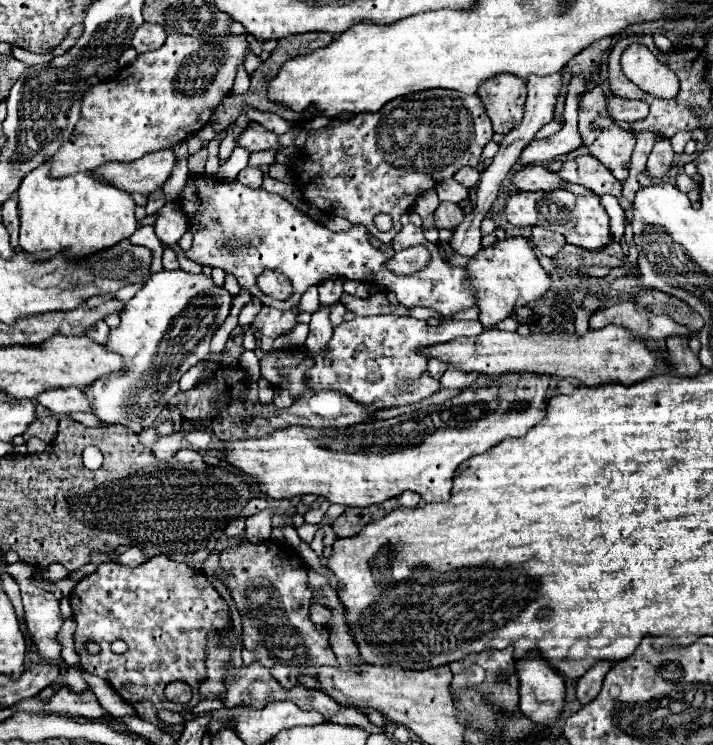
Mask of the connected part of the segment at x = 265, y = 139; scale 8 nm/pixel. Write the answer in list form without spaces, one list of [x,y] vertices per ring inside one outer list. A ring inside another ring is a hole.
[[[248,122],[248,126],[242,130],[242,134],[238,136],[238,142],[242,148],[250,150],[250,152],[260,152],[260,150],[280,150],[278,146],[278,138],[274,132],[262,128],[262,124],[258,122]]]

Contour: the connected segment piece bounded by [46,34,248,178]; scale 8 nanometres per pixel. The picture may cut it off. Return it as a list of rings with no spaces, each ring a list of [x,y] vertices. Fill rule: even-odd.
[[[170,34],[156,52],[140,54],[108,82],[90,86],[82,96],[82,116],[70,140],[50,158],[50,176],[90,172],[106,162],[132,162],[148,152],[172,148],[208,124],[214,108],[232,90],[238,64],[244,62],[246,36],[222,42]]]

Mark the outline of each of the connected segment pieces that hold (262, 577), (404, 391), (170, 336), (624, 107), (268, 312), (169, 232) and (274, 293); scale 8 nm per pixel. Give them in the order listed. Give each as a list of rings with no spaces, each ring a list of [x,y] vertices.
[[[262,542],[262,544],[240,544],[236,548],[230,548],[226,552],[220,552],[220,564],[222,568],[230,574],[230,578],[224,582],[228,592],[232,594],[232,600],[236,602],[238,612],[242,614],[242,660],[244,666],[260,662],[266,668],[274,666],[290,666],[298,668],[298,678],[290,678],[290,682],[282,682],[284,688],[294,688],[302,684],[304,688],[310,690],[320,690],[318,686],[318,668],[320,666],[334,666],[336,656],[328,644],[328,630],[324,626],[316,626],[310,620],[308,608],[312,600],[312,590],[306,584],[306,564],[300,558],[300,552],[294,550],[286,542]]]
[[[356,316],[354,320],[342,322],[334,328],[328,352],[312,356],[314,368],[306,372],[306,382],[314,392],[338,390],[370,410],[418,404],[420,400],[442,390],[442,384],[428,374],[428,358],[422,350],[460,336],[476,336],[478,330],[478,322],[464,320],[432,328],[424,320],[416,320],[412,316]]]
[[[162,270],[152,274],[136,296],[126,302],[120,312],[120,326],[110,330],[106,348],[118,352],[126,360],[122,376],[104,376],[84,388],[94,404],[94,416],[104,424],[122,424],[130,432],[142,432],[154,424],[170,398],[178,394],[178,382],[186,370],[208,358],[220,362],[210,352],[214,330],[226,320],[232,306],[232,296],[214,286],[210,276],[188,274],[184,270]]]
[[[608,96],[606,108],[610,112],[610,118],[618,122],[638,122],[648,116],[648,104],[644,100],[626,100],[618,96]]]
[[[262,306],[260,314],[252,322],[252,326],[258,328],[258,332],[260,332],[260,348],[268,352],[272,342],[276,340],[276,336],[282,336],[286,330],[290,330],[296,324],[296,314],[298,314],[298,308],[280,312],[276,308]]]
[[[174,202],[164,204],[156,212],[154,232],[156,232],[158,240],[166,246],[174,246],[180,240],[180,236],[188,230],[186,226],[188,226],[188,218],[182,214],[178,204],[174,204]]]
[[[264,272],[262,276],[258,276],[258,288],[268,296],[276,298],[276,300],[288,300],[290,292],[294,292],[290,288],[290,280],[286,280],[286,276],[282,276],[280,272]]]

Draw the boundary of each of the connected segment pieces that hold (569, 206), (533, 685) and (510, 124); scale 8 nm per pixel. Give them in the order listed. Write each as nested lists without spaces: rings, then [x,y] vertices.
[[[562,188],[558,190],[558,194],[528,192],[528,194],[520,194],[520,200],[510,200],[510,224],[512,226],[542,226],[542,228],[560,232],[568,244],[574,244],[592,252],[598,248],[604,248],[612,240],[608,214],[600,198],[594,194],[576,196]]]
[[[534,652],[516,664],[520,680],[520,708],[524,716],[542,726],[552,726],[564,710],[566,686],[562,676],[536,658]]]
[[[494,76],[476,92],[492,120],[496,134],[506,134],[522,122],[526,104],[526,82],[518,76]]]

